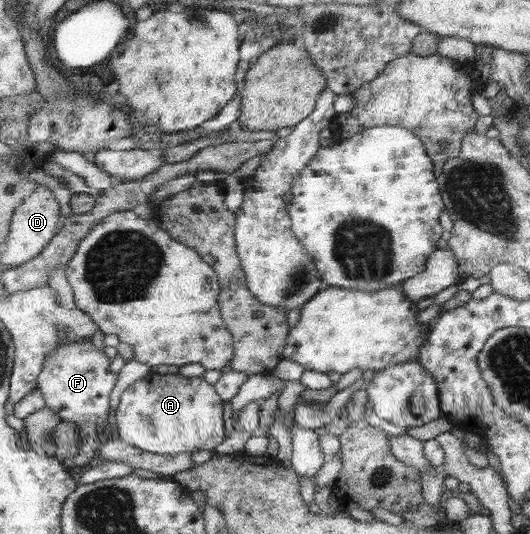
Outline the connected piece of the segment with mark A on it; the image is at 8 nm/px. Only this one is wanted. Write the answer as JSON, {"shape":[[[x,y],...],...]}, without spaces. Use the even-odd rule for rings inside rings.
{"shape":[[[151,372],[146,378],[135,382],[122,397],[116,412],[116,426],[121,440],[146,452],[159,455],[177,455],[183,452],[202,452],[215,448],[225,441],[226,401],[218,394],[215,385],[208,384],[204,377],[184,377],[176,374]]]}

